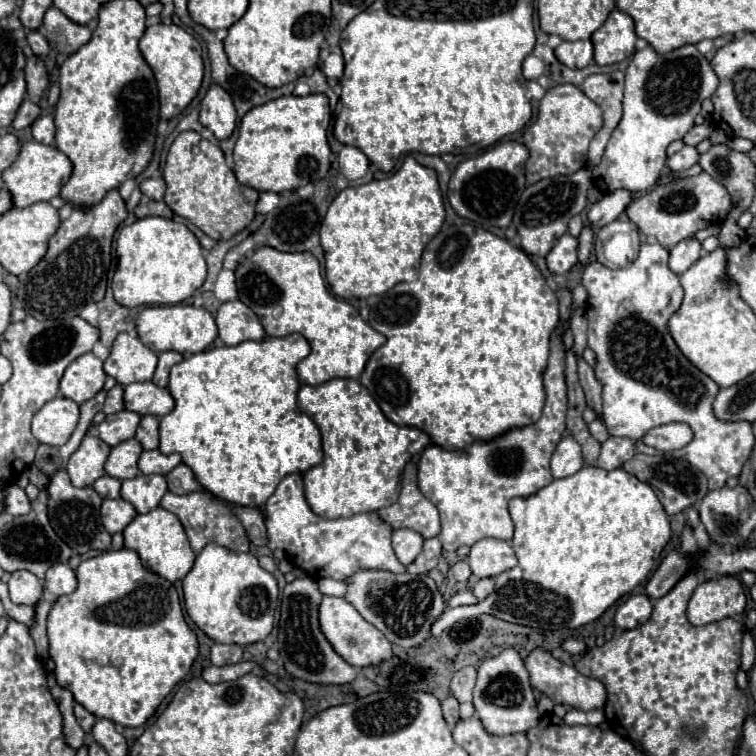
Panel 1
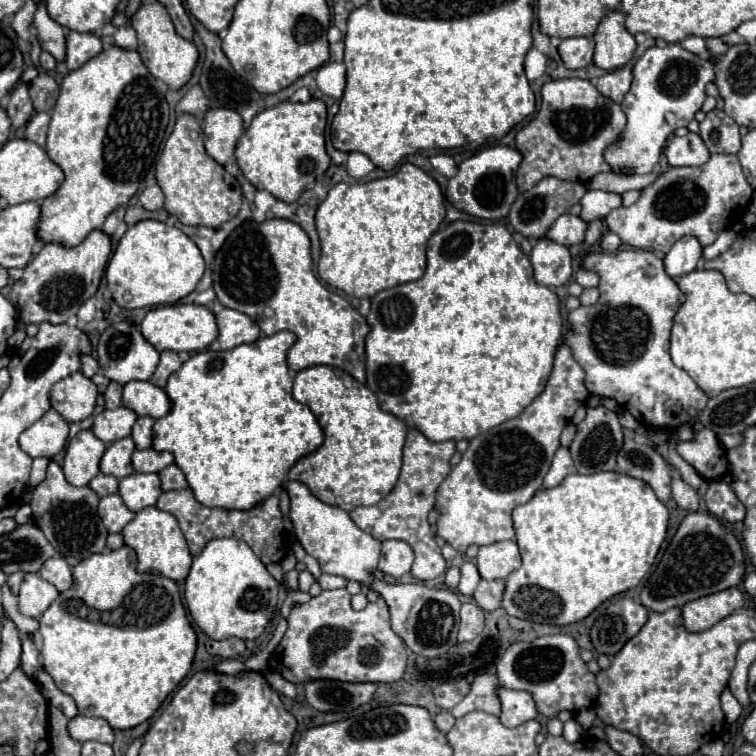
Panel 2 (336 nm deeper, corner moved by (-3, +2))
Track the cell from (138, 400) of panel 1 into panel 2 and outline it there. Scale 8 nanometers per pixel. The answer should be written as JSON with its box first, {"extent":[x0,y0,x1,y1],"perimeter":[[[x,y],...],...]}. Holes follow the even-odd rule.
{"extent":[122,380,170,418],"perimeter":[[[134,380],[124,386],[122,404],[134,410],[138,416],[162,418],[170,412],[168,394],[162,388],[154,386],[152,382],[142,382],[142,380]]]}

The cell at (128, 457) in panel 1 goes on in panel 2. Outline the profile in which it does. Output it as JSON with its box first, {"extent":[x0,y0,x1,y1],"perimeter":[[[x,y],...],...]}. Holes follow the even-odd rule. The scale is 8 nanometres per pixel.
{"extent":[100,436,136,478],"perimeter":[[[128,436],[128,438],[122,438],[114,444],[110,444],[102,456],[102,462],[100,462],[100,470],[104,474],[112,474],[116,478],[126,478],[134,472],[132,468],[132,452],[136,450],[134,446],[134,440]]]}

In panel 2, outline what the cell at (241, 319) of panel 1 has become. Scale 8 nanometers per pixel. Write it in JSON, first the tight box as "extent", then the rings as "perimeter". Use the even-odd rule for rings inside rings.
{"extent":[216,308,260,350],"perimeter":[[[224,308],[218,316],[216,316],[216,324],[218,324],[218,342],[222,346],[222,350],[230,350],[236,348],[240,344],[254,344],[260,338],[260,328],[254,320],[250,320],[250,316],[232,310],[232,308]]]}

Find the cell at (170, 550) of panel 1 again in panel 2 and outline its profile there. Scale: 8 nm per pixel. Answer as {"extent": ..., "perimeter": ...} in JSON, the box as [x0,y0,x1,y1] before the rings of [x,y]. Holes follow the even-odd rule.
{"extent":[122,506,192,580],"perimeter":[[[156,506],[144,508],[136,518],[122,530],[126,546],[134,548],[138,554],[138,572],[158,572],[170,580],[184,580],[192,566],[192,554],[188,550],[186,538],[178,528],[178,520],[170,512],[162,512]]]}

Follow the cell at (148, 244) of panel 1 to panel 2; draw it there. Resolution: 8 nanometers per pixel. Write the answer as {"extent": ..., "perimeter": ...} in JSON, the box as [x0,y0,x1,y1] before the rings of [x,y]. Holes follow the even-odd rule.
{"extent":[106,220,204,310],"perimeter":[[[142,220],[128,228],[106,268],[108,290],[118,306],[134,310],[160,304],[176,304],[186,298],[204,274],[204,258],[182,230],[158,220]]]}

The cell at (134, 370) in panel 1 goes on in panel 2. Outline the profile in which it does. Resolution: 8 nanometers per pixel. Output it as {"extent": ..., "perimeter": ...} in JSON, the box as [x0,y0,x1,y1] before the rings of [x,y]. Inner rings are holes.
{"extent":[96,322,160,384],"perimeter":[[[118,322],[106,328],[100,336],[96,352],[98,352],[100,372],[118,384],[126,384],[132,380],[150,380],[150,376],[154,374],[158,366],[158,358],[160,358],[158,350],[150,342],[146,342],[140,328],[130,322]]]}

